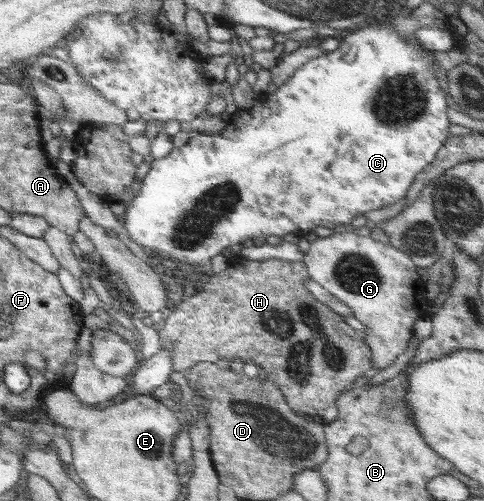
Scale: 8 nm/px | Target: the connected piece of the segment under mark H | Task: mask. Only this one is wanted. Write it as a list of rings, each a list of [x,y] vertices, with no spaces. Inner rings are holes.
[[[239,256],[228,260],[225,272],[210,273],[200,290],[190,298],[183,299],[177,309],[170,309],[160,326],[163,349],[167,348],[168,343],[174,343],[177,350],[174,353],[174,371],[186,373],[200,363],[218,363],[226,358],[230,362],[236,359],[242,362],[252,360],[266,372],[270,382],[284,391],[288,405],[298,415],[325,426],[332,424],[339,415],[334,405],[336,395],[346,385],[360,383],[364,373],[372,367],[372,353],[366,339],[360,339],[362,333],[356,333],[356,329],[350,327],[341,315],[316,299],[303,286],[304,282],[310,280],[309,274],[303,261],[252,261]],[[312,329],[316,329],[316,339],[310,339]]]

